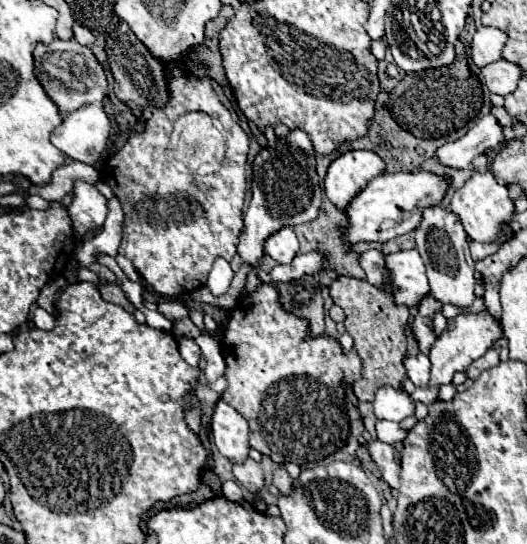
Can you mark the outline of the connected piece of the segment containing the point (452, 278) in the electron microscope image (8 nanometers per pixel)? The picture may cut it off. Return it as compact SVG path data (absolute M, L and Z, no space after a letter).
M429 206L427 210L423 210L423 220L415 228L415 242L417 242L417 250L423 258L423 262L427 266L431 296L443 304L469 308L475 300L475 294L473 294L475 262L471 258L467 234L463 230L463 224L459 224L459 218L455 218L453 212L441 208L441 206Z

